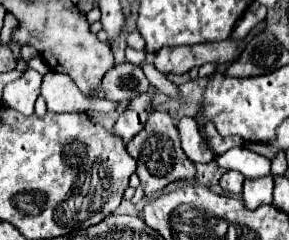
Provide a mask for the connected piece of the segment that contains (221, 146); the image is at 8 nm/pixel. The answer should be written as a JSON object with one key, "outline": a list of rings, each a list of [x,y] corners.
{"outline":[[[209,126],[209,130],[205,130],[203,138],[205,138],[207,146],[213,150],[213,154],[215,154],[215,156],[221,156],[221,154],[223,154],[223,152],[227,152],[229,148],[233,148],[233,146],[241,146],[241,144],[243,144],[243,140],[241,140],[241,138],[237,138],[237,136],[221,138],[221,136],[217,134],[217,130],[213,130],[213,126]]]}

